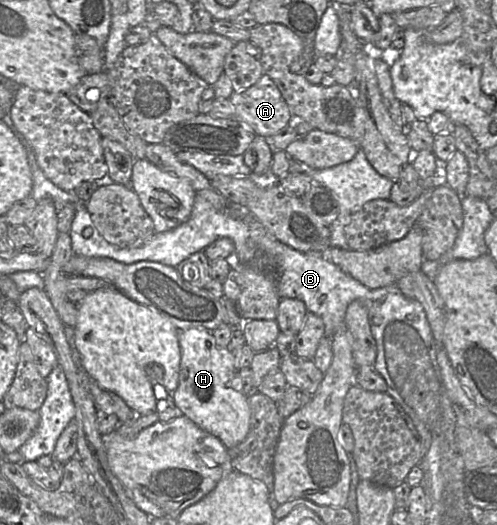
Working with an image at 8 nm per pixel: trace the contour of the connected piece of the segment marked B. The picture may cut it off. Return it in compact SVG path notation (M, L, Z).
M20 132L17 137L25 147L33 175L33 187L30 196L37 202L44 198L52 199L58 211L66 204L75 205L76 212L69 233L72 251L76 255L89 258L111 258L124 264L153 261L176 267L190 255L203 251L212 242L227 237L235 245L233 262L249 266L265 275L275 275L280 298L299 299L305 303L307 311L314 314L316 314L314 307L318 305L319 300L330 301L335 293L348 293L350 291L349 286L345 285L344 282L356 280L326 259L323 253L303 253L280 242L259 220L254 219L252 224L246 224L242 220L229 216L224 212L224 209L230 201L214 188L197 191L191 215L180 226L166 232L155 233L143 245L136 248L120 248L110 244L95 228L86 209L86 202L81 202L74 192L67 192L50 181L39 167L34 149L27 139Z

